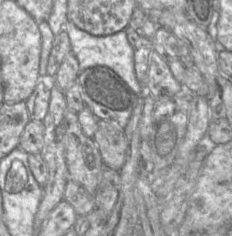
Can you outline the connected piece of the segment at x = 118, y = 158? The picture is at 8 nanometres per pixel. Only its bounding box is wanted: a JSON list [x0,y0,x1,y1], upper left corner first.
[92,119,128,171]

